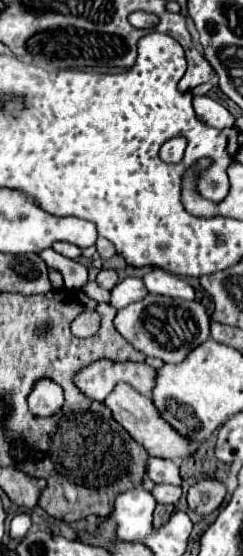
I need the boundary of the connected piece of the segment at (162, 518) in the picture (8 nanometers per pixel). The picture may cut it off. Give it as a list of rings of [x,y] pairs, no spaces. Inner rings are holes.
[[[156,504],[156,510],[154,510],[154,524],[160,526],[168,520],[168,516],[174,511],[173,505],[168,504]]]

